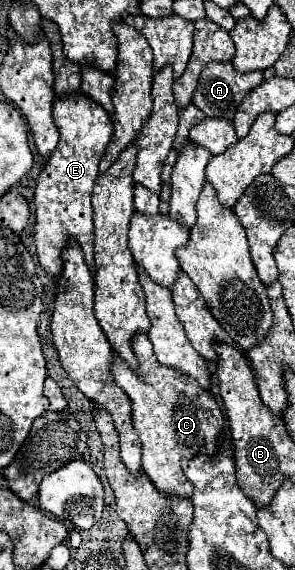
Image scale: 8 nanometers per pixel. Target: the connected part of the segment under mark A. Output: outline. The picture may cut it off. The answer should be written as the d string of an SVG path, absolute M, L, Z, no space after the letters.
M209 63L201 71L193 105L207 117L233 121L239 103L261 83L261 71L241 75L231 67L231 63Z

